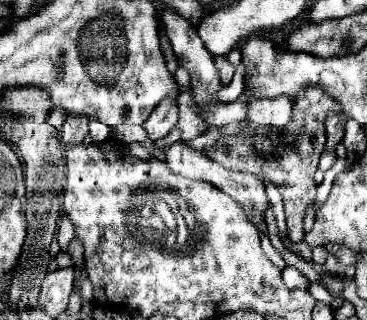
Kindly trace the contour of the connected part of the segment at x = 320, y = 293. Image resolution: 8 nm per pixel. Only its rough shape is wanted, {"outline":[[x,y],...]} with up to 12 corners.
{"outline":[[311,284],[309,292],[323,304],[333,302],[333,296],[321,284]]}

